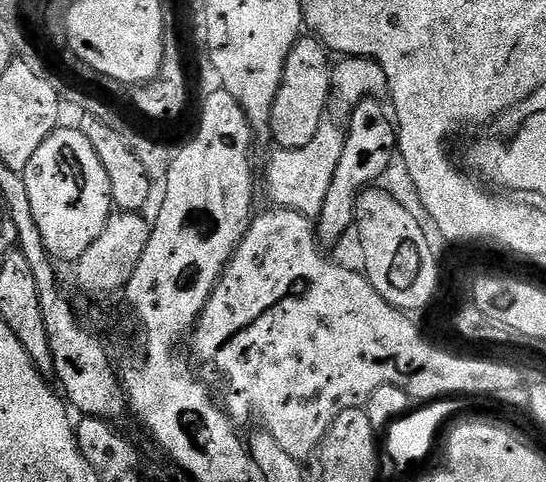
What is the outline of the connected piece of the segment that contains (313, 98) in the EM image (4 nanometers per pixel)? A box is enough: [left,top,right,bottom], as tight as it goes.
[270,36,332,149]

